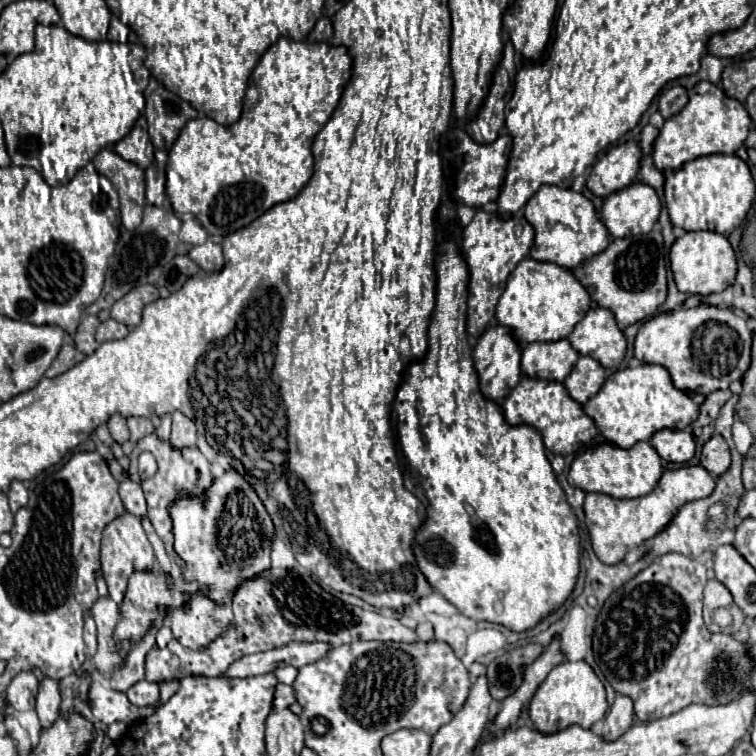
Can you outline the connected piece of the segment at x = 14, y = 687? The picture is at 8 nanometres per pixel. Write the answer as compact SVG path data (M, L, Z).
M22 671L12 679L12 683L6 689L8 703L16 711L28 711L28 709L34 707L36 689L38 689L38 679L34 677L34 673L32 671Z

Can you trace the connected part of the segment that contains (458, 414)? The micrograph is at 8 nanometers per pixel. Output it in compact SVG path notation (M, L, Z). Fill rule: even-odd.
M454 239L442 243L442 257L436 261L436 271L438 271L438 291L436 291L436 307L430 319L430 329L428 329L428 351L426 357L414 365L410 365L404 373L404 383L400 385L394 401L394 411L392 417L396 417L396 441L398 441L398 453L400 453L400 467L404 467L404 473L408 475L422 475L426 481L416 489L416 497L426 505L428 519L426 523L418 529L416 539L414 539L414 555L418 561L418 567L426 575L428 583L444 595L462 615L476 619L476 621L488 621L488 623L498 623L504 625L510 631L528 631L536 627L542 619L552 615L556 609L560 609L566 599L572 595L578 573L580 573L580 535L578 535L578 519L572 511L572 507L566 501L566 495L556 481L556 475L550 461L546 457L546 449L542 443L540 433L534 427L528 425L518 425L512 427L504 421L502 409L494 403L482 397L478 389L478 375L472 365L472 351L470 347L458 347L458 333L466 333L466 285L468 285L468 267L458 253L458 245Z

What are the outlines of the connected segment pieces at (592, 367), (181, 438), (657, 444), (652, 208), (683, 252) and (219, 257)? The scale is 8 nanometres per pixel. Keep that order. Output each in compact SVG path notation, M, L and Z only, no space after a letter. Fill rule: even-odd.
M580 357L574 365L572 373L564 379L564 387L568 395L584 405L592 395L596 395L606 379L606 371L592 357Z
M182 411L172 413L170 443L174 447L192 447L192 445L196 445L196 423L192 419L188 419Z
M662 429L654 433L652 447L664 461L670 463L686 463L694 457L694 437L690 431L676 431L676 429Z
M638 181L606 197L600 211L600 219L612 239L652 231L658 215L660 201L656 191Z
M692 231L692 233L684 233L672 243L670 269L678 291L692 295L712 295L724 291L734 283L736 257L726 235L718 235L712 231Z
M208 239L208 243L200 243L194 245L188 253L188 257L192 261L196 261L202 269L206 271L220 271L220 267L224 267L224 255L222 255L222 247L220 243L214 243Z

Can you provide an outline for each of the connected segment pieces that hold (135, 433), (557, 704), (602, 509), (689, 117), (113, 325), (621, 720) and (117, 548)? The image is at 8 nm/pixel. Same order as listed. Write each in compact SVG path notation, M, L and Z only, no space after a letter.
M128 417L128 429L130 429L130 441L132 443L136 443L138 439L142 439L144 435L154 431L150 419L144 419L144 417Z
M564 661L556 665L548 673L548 677L540 683L540 687L536 689L530 701L528 713L536 731L544 735L554 735L558 731L564 731L570 725L582 725L584 729L590 729L596 721L604 717L606 709L608 709L608 703L606 703L604 685L596 677L592 667L584 661L576 661L576 663Z
M682 467L674 471L664 471L662 479L658 481L656 489L644 497L636 499L614 499L602 493L586 493L584 499L584 513L586 513L586 527L590 531L590 541L596 557L604 565L618 565L624 561L626 553L640 543L658 535L672 515L692 499L704 499L716 487L716 479L704 467Z
M700 81L690 91L688 105L672 119L666 119L664 127L660 129L652 149L654 167L658 171L680 169L686 161L692 161L696 157L712 153L736 153L736 149L742 147L742 143L746 141L748 131L750 131L750 117L744 105L736 99L726 97L720 87L708 81Z
M108 319L104 323L100 323L98 331L96 331L96 341L98 343L104 343L104 341L112 341L112 339L122 339L128 335L128 329L126 325L114 321L114 319Z
M618 695L616 701L612 703L608 715L604 717L604 727L602 727L602 737L608 741L616 741L624 731L630 729L632 725L632 701L624 695Z
M124 511L122 515L118 515L116 519L112 519L104 531L102 531L102 543L100 543L100 563L102 563L102 575L106 579L110 597L120 603L126 591L126 583L128 577L132 575L132 571L136 569L154 569L156 567L156 557L152 551L152 545L142 529L140 519L136 519L136 515L128 515L128 511Z

